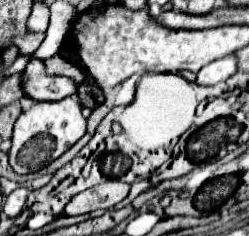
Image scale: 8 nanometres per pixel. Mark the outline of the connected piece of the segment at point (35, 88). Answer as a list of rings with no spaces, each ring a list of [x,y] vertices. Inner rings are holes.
[[[32,58],[22,70],[22,92],[36,102],[56,102],[76,92],[76,84],[64,76],[46,74],[44,62]]]

